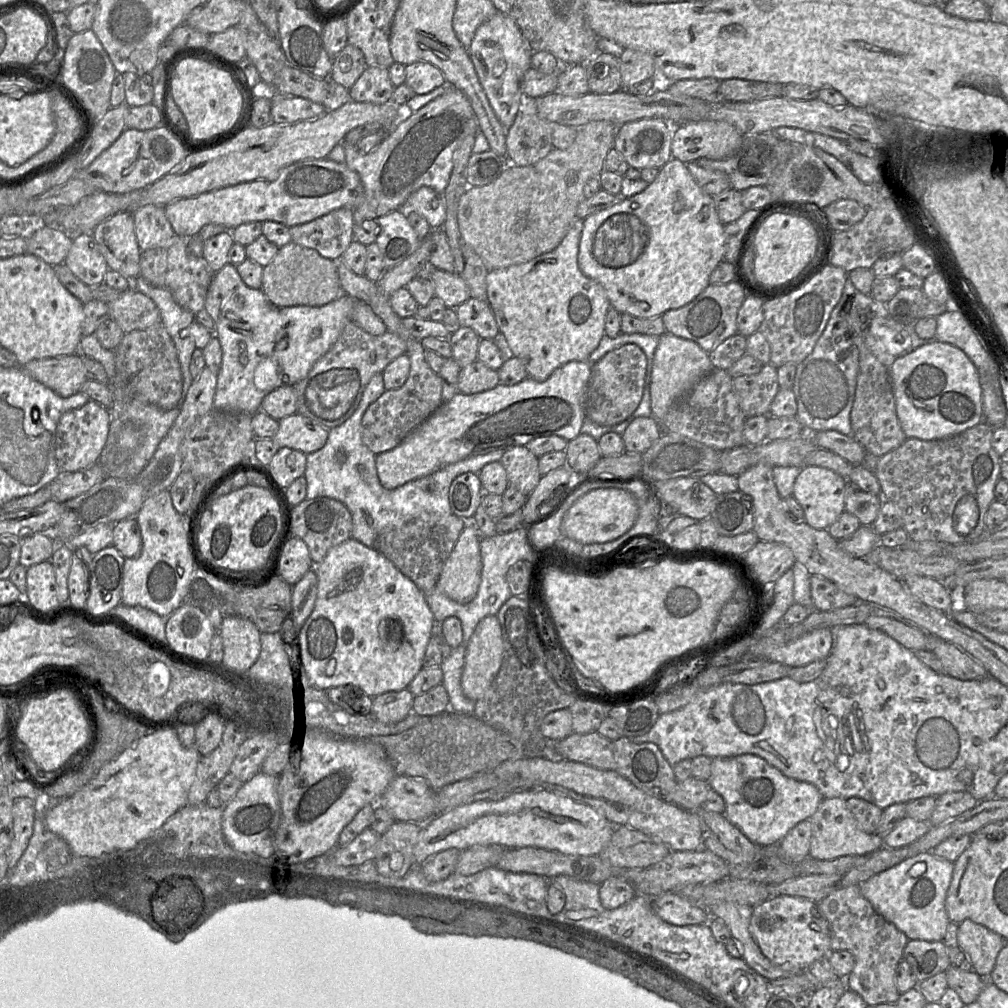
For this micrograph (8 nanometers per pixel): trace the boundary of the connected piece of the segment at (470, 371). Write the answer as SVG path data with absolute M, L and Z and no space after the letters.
M479 360L473 361L459 371L458 392L462 394L470 395L487 391L498 384L498 372Z

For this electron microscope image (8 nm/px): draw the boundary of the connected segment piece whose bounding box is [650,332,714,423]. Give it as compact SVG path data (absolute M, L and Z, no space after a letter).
M668 332L660 336L654 352L650 383L652 417L659 423L677 400L688 394L702 377L714 369L708 354L694 341Z

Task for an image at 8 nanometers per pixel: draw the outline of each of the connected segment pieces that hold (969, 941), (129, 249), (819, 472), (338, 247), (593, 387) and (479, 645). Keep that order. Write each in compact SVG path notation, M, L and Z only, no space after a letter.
M966 919L958 924L957 941L973 966L973 971L989 980L1006 940L988 928Z
M123 211L105 219L93 231L109 270L133 280L140 276L141 250L132 212Z
M804 466L797 476L793 497L804 510L805 522L815 529L827 529L845 511L848 480L830 469Z
M344 207L290 228L292 242L339 261L354 241L354 212Z
M636 344L622 345L591 364L586 418L602 426L613 426L630 417L643 396L646 366L646 356Z
M496 615L483 618L476 626L465 652L461 677L464 695L477 701L497 676L503 660L503 639Z

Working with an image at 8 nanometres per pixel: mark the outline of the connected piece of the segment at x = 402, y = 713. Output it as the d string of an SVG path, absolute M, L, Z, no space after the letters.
M408 688L386 692L373 698L372 715L383 723L396 723L413 711L415 696Z

